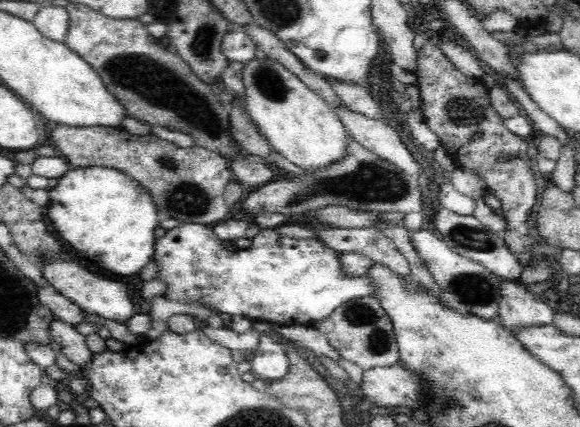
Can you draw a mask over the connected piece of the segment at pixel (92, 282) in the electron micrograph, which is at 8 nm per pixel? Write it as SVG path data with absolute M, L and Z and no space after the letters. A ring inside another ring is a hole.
M51 257L49 261L45 261L41 272L49 285L65 297L71 298L71 301L86 313L124 324L135 315L135 305L129 299L125 283L107 279L107 276L91 272L77 262L64 261L60 257Z

